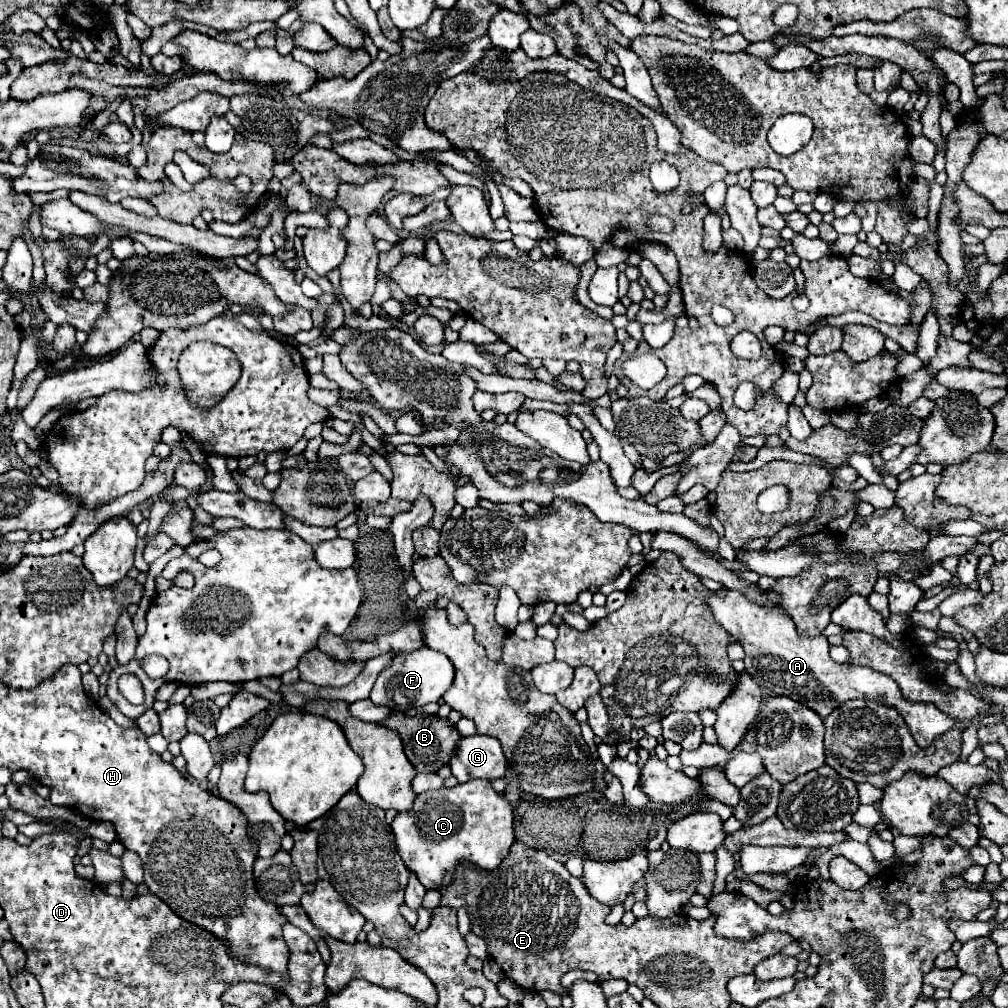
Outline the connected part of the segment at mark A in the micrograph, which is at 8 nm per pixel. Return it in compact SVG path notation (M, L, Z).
M724 586L706 596L706 604L710 606L716 622L726 628L744 648L744 672L750 674L766 692L802 702L822 718L828 716L838 704L854 698L876 698L884 704L888 702L888 706L896 706L904 722L908 722L908 728L920 746L930 746L936 736L954 726L954 720L942 714L934 704L918 704L902 698L900 688L890 676L864 666L846 666L834 662L828 654L826 636L800 638L792 618L788 618L778 608L764 608L756 602L750 602L738 590L728 590Z

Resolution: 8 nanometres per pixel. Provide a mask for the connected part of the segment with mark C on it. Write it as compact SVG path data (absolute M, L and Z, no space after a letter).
M472 780L466 784L458 784L454 788L440 788L418 794L412 810L398 814L390 826L396 836L396 850L404 860L404 866L416 874L418 882L426 890L438 890L452 884L454 870L460 862L472 862L482 870L494 870L514 844L512 820L514 816L510 802L502 794L494 792L488 780Z

